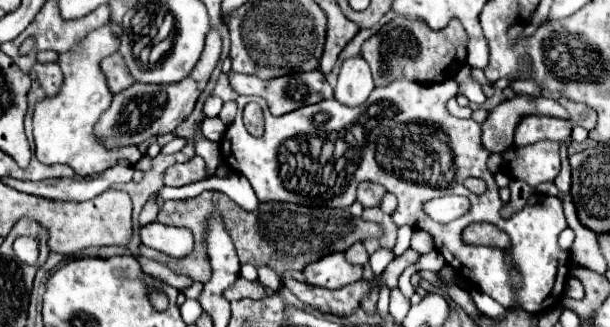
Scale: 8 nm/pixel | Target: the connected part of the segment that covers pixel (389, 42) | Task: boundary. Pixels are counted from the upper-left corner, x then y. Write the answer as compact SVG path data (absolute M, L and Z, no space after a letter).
M396 17L362 45L362 57L368 61L376 87L386 87L396 79L414 83L440 83L454 77L466 65L468 33L454 17L444 29L430 29L422 19Z

